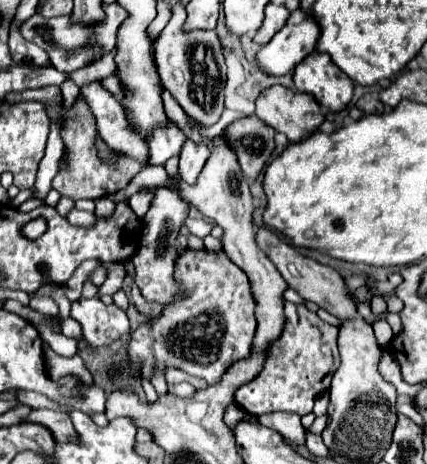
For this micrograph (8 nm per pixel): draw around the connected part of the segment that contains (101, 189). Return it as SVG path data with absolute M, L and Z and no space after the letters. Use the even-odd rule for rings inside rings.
M81 95L77 97L77 103L73 103L69 109L65 109L61 105L61 119L59 119L59 127L61 127L61 139L65 139L65 147L69 153L67 165L61 167L61 171L57 171L57 175L53 177L53 189L57 189L63 197L69 199L93 199L93 197L105 197L105 195L113 195L117 191L121 191L123 187L127 187L127 183L141 171L141 163L137 163L137 159L117 151L117 163L105 163L105 159L97 157L97 147L95 147L95 139L97 135L97 127L95 127L95 119L93 113L89 111L89 105L85 103L85 99L81 99Z

